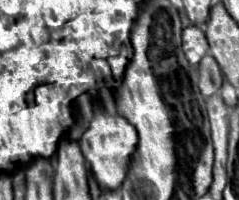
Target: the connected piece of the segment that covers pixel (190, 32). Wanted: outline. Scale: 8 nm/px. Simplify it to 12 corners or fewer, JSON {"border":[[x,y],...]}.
{"border":[[199,28],[183,30],[183,52],[197,66],[209,44]]}

